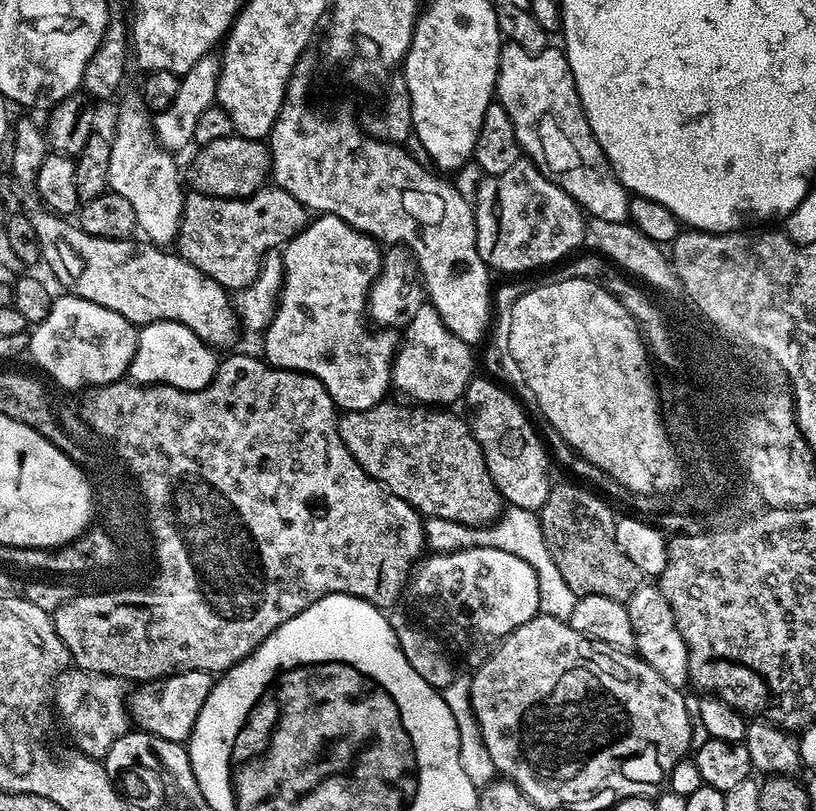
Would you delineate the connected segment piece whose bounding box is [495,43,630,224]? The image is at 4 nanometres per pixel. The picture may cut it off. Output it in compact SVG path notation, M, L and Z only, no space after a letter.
M505 43L500 49L495 99L506 110L506 114L510 114L510 122L514 122L514 134L518 134L521 153L533 164L543 168L552 177L553 182L562 190L566 190L566 194L570 194L570 198L574 198L592 220L611 224L629 223L630 193L617 178L602 146L598 146L598 138L594 138L590 130L590 122L578 98L574 74L559 47L549 46L541 52L527 52L522 50L522 46Z

